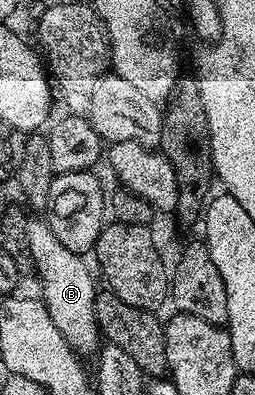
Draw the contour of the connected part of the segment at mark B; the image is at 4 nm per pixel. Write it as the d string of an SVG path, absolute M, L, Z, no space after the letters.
M47 220L31 221L23 226L22 232L30 247L34 273L40 282L42 300L48 308L50 319L54 319L54 327L62 331L62 339L66 339L77 355L95 354L102 341L100 325L96 322L98 288L84 262L85 258L63 246L48 226Z

